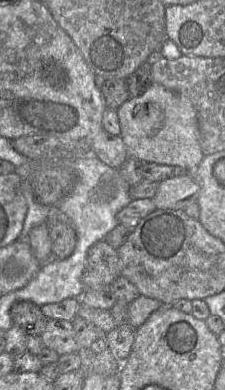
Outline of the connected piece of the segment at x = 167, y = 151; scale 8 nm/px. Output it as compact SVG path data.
M152 83L142 95L130 97L116 111L121 128L120 136L130 158L179 166L190 173L202 162L205 155L200 146L197 112L187 96Z

